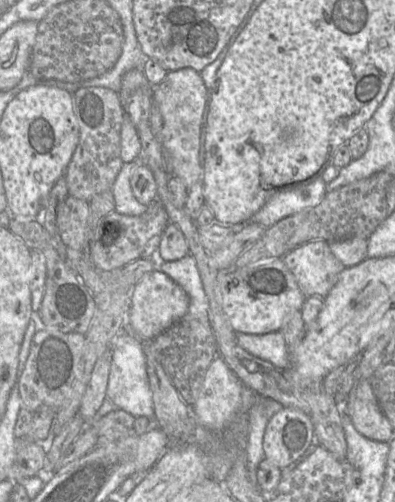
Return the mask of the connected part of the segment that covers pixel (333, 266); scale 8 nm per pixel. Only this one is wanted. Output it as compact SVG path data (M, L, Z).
M321 239L297 246L282 259L306 297L325 298L345 268L331 251L329 242Z

